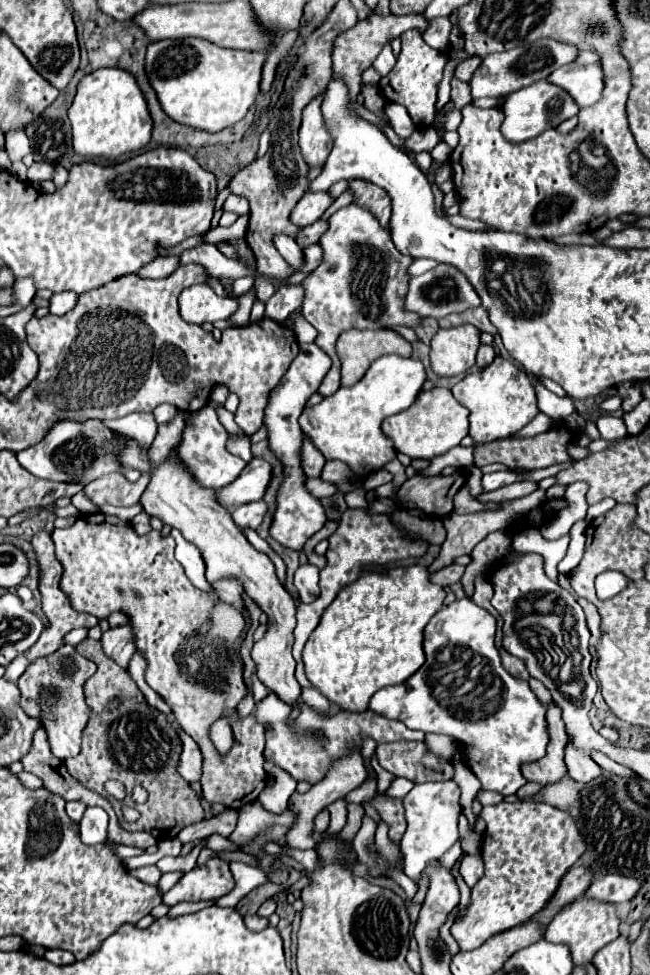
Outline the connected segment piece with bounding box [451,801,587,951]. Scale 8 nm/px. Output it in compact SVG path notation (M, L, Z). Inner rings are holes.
M519 801L519 803L499 803L499 805L487 805L481 809L479 817L487 823L485 837L483 837L483 847L481 855L485 861L485 875L477 881L477 885L471 889L471 907L463 921L455 923L451 927L451 935L459 943L463 951L477 949L483 945L489 937L503 933L511 927L527 923L533 915L543 911L551 897L555 895L561 877L569 871L569 867L585 853L587 845L583 841L583 835L579 833L575 819L561 811L555 809L547 803L529 803L529 801Z

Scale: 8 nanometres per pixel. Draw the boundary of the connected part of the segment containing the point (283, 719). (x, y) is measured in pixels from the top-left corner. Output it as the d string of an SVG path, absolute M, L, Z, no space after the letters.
M267 695L253 711L253 715L261 721L261 723L271 723L273 729L265 731L267 735L267 745L265 745L265 759L277 763L281 769L289 771L295 781L309 781L311 785L319 783L319 779L325 777L329 765L333 759L341 757L347 753L347 747L351 743L359 743L361 745L361 735L369 735L373 737L377 743L391 743L391 741L423 741L425 733L423 731L413 731L407 725L403 725L401 721L393 721L387 719L383 715L375 715L373 711L365 711L361 715L355 713L347 713L347 711L339 711L333 715L317 715L313 713L303 701L299 701L299 707L303 707L303 715L299 715L299 727L303 727L303 735L299 735L299 739L295 741L291 737L291 727L287 727L287 715L291 713L291 707L287 707L285 703L279 703L279 699L275 699L275 695Z

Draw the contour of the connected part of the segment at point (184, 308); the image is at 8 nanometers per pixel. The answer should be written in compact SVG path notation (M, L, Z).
M199 283L187 287L179 295L179 307L187 323L203 325L231 317L239 309L239 301L233 297L219 297L209 285Z

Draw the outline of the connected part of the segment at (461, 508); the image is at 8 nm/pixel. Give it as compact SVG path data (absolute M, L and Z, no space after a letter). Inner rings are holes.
M463 487L463 491L459 493L459 497L455 497L455 511L457 513L479 513L479 511L485 511L487 505L475 501L471 495L469 495L469 489Z

